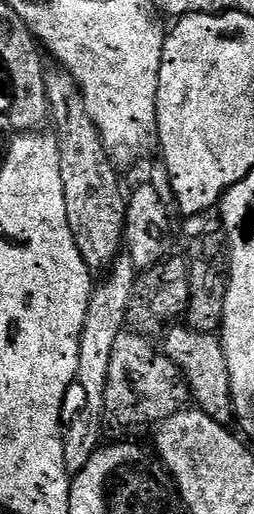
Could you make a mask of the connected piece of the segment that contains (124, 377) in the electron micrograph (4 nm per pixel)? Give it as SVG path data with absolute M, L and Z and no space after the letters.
M132 330L120 332L115 338L115 350L111 350L111 366L107 370L104 422L104 427L117 435L114 437L129 438L140 428L152 429L190 403L189 388L175 362L153 344L156 343L150 337Z

